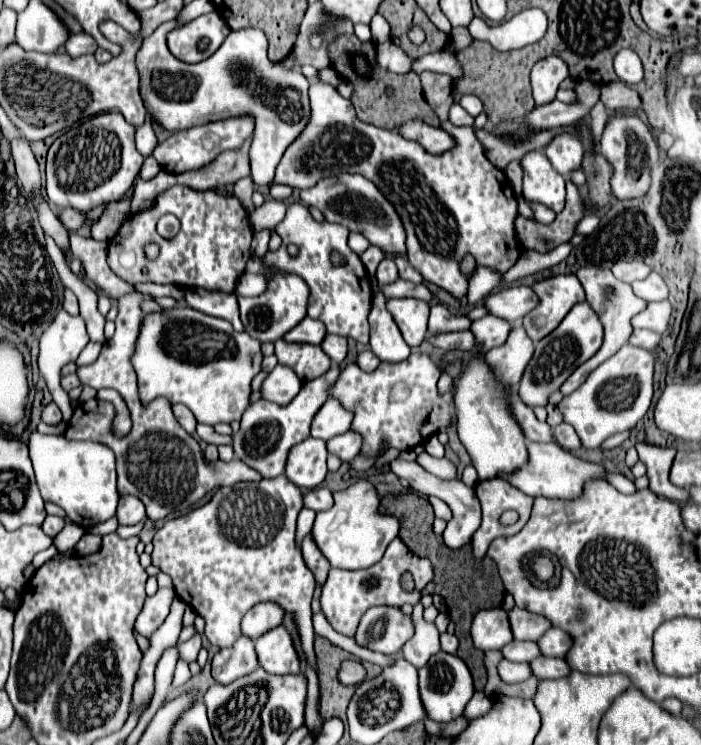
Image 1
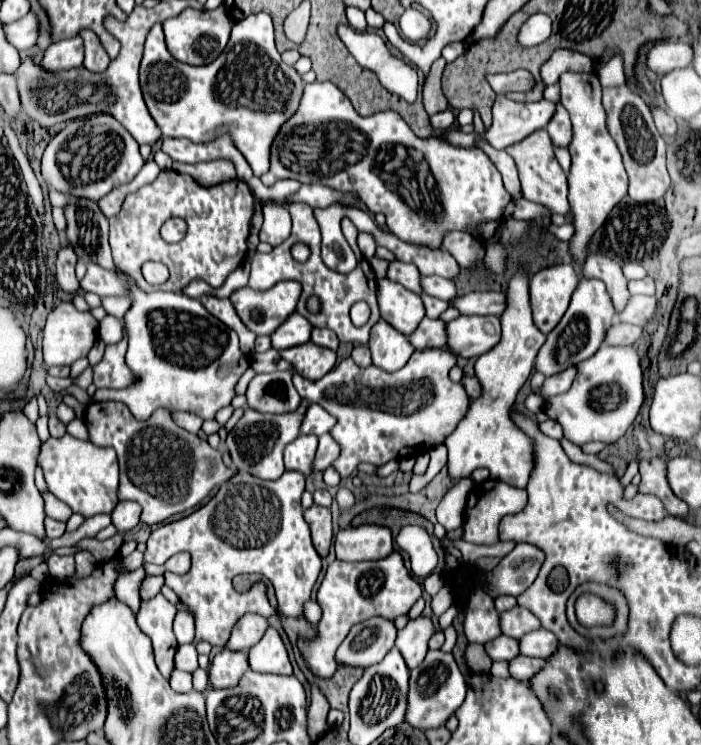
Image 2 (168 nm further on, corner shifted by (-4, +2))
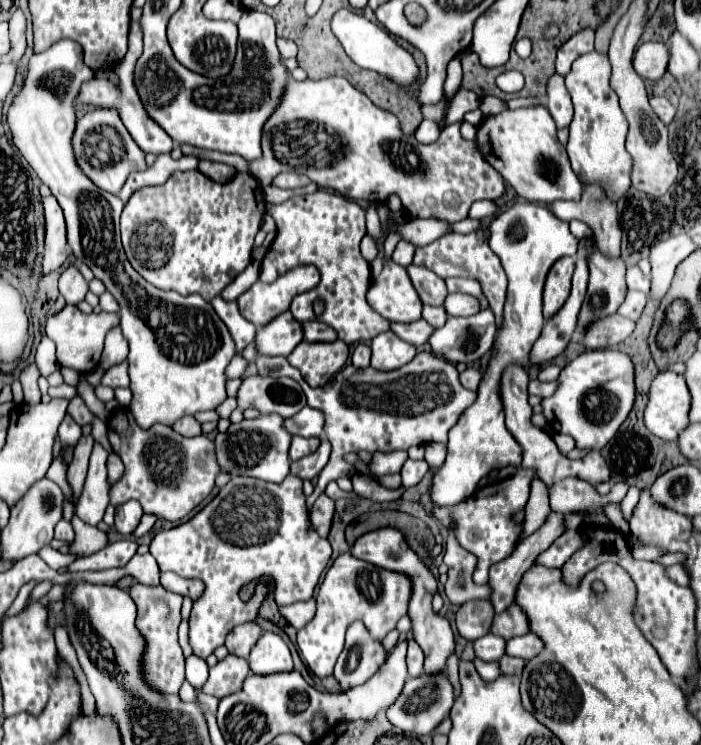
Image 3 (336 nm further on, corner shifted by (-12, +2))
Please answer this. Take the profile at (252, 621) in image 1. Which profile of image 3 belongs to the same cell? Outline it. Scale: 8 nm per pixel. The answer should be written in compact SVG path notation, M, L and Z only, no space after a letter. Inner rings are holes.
M256 622L240 624L226 636L226 648L234 656L248 658L252 646L258 642L260 636L262 636L262 628Z

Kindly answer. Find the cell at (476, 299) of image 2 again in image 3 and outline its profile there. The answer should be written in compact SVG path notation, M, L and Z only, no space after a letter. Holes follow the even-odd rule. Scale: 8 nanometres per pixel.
M448 294L444 308L448 316L470 316L480 312L480 302L468 294Z

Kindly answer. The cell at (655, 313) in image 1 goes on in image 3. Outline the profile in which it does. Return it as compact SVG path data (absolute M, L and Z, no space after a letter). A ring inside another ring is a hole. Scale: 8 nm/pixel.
M628 292L626 294L626 300L622 302L622 306L618 308L618 314L626 316L626 318L632 318L634 322L640 320L642 316L642 310L646 308L646 302L648 302L648 296L644 292Z

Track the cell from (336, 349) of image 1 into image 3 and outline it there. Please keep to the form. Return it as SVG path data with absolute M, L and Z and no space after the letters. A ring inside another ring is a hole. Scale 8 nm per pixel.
M306 322L304 326L304 340L308 342L336 342L336 330L322 322Z

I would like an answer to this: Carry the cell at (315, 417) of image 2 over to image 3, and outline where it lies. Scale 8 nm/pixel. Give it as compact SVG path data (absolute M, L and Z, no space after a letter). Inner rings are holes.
M304 406L300 414L284 420L284 426L290 434L300 434L304 438L320 438L324 434L324 412Z

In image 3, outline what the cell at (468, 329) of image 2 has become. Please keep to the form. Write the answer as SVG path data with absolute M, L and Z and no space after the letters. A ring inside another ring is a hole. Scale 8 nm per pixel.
M488 308L468 318L448 318L446 324L432 334L430 346L436 356L452 364L470 364L478 362L492 348L494 338L496 318Z

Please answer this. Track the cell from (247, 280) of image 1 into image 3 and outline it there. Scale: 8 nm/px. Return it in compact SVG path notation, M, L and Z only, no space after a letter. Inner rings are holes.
M320 188L314 194L292 196L282 204L268 204L268 214L276 220L278 236L262 260L260 282L274 282L288 270L306 264L320 270L318 286L292 300L290 312L298 322L312 322L312 318L316 318L318 322L332 326L338 332L338 338L346 344L368 342L390 330L390 322L376 314L366 300L368 286L372 282L370 264L360 254L360 240L366 234L366 212L356 202ZM314 298L322 298L326 302L322 316L312 312Z

